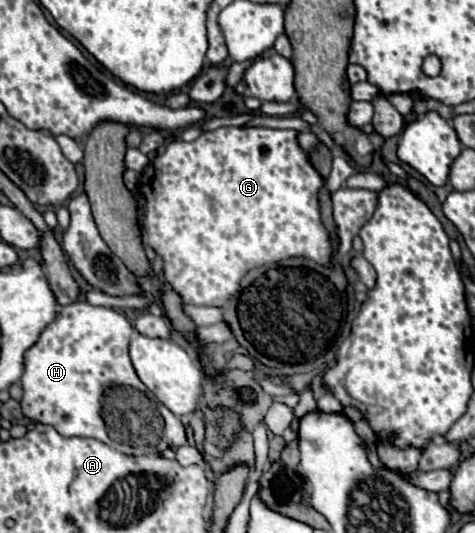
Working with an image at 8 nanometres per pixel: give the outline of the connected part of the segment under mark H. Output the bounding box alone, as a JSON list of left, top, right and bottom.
[20,300,188,456]

